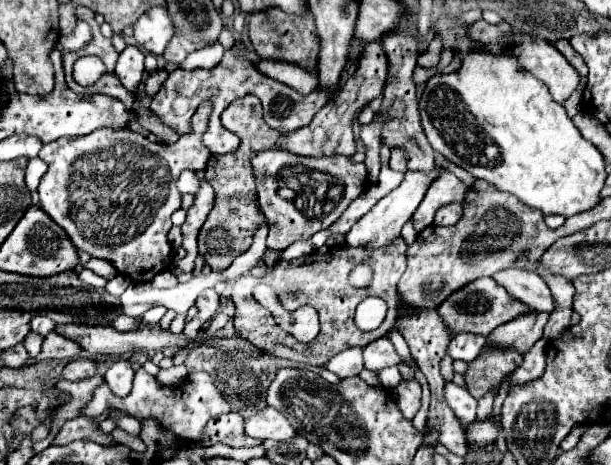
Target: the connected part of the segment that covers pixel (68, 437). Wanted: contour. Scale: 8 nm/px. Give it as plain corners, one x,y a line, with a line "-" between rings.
78,416
78,418
68,420
62,426
62,430
56,434
52,444
68,444
74,440
88,440
88,442
96,442
102,446
116,446
118,444
110,434
104,434
100,430
100,426
86,416

